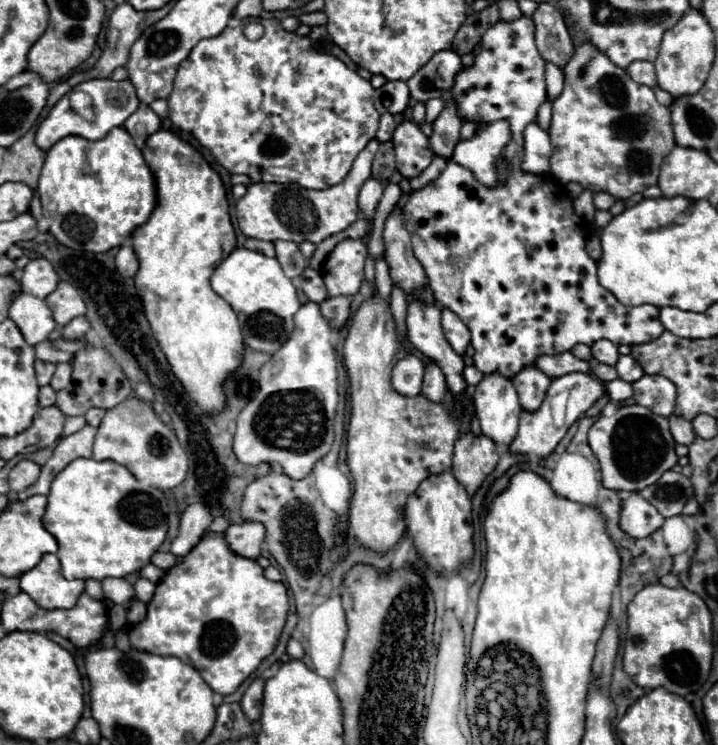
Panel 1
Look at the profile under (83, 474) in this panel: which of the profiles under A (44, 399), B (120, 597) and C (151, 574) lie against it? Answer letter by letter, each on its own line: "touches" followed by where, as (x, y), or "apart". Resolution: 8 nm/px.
A: apart
B: touches (112, 576)
C: touches (144, 566)

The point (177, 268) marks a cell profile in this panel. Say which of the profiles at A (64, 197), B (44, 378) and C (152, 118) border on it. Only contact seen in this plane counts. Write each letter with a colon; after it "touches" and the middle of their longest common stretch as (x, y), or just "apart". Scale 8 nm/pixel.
A: touches (156, 191)
B: apart
C: touches (151, 134)

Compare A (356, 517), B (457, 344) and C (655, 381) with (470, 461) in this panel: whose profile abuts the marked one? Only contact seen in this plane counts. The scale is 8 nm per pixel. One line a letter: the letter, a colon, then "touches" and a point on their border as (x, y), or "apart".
A: touches (453, 448)
B: apart
C: apart

